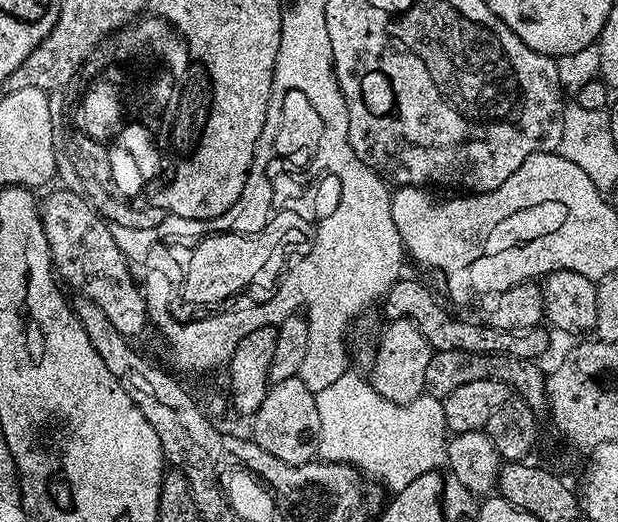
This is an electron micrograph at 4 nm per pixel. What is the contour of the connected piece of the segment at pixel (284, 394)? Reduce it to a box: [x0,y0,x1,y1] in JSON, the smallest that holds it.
[252,377,320,465]

